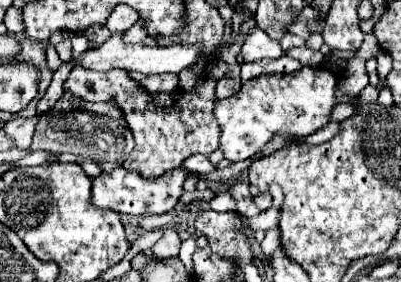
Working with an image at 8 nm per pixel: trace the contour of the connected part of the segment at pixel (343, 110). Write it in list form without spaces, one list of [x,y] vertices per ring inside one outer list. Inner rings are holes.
[[[353,102],[339,103],[335,106],[332,115],[331,122],[343,121],[347,117],[354,115],[357,112],[357,105]]]

